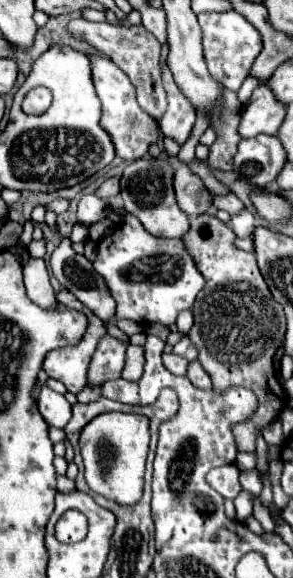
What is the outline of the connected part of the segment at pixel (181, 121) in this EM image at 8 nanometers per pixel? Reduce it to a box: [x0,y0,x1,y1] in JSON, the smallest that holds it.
[160,66,196,146]

